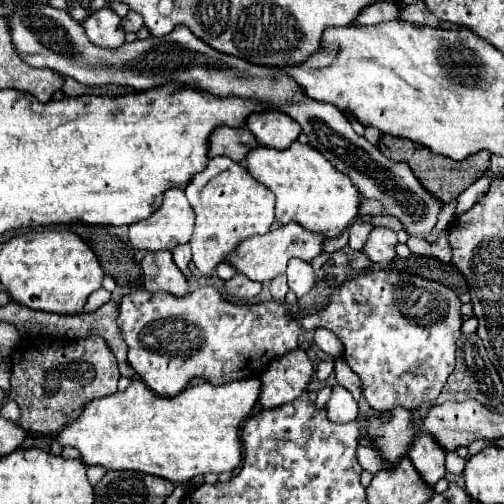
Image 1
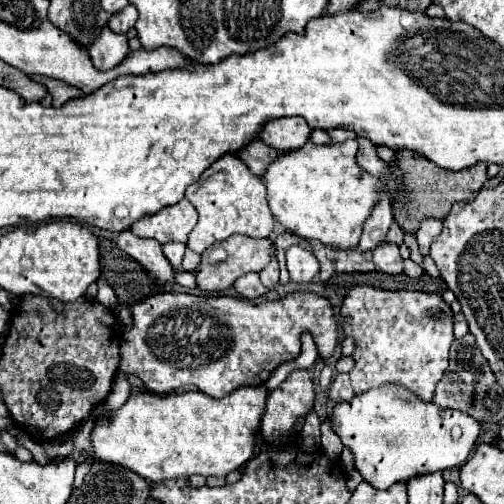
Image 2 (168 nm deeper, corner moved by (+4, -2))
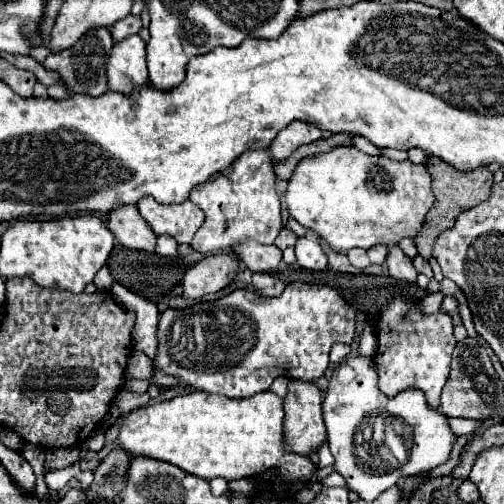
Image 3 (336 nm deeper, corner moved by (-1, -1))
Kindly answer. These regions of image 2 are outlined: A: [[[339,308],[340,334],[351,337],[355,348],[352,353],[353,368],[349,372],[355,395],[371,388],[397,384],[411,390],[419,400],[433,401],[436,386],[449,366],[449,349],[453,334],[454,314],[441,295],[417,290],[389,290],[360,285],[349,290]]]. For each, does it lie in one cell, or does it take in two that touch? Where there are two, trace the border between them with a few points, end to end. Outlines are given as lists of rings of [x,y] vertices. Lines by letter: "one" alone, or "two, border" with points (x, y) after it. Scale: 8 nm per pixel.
A: one

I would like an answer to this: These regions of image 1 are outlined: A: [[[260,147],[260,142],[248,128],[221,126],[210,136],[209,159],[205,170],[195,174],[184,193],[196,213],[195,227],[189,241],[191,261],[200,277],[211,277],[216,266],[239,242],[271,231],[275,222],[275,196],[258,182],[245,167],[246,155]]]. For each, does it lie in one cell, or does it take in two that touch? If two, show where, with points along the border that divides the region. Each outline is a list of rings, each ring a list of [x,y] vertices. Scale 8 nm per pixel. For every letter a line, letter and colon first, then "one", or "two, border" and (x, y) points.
A: two, border (209, 158), (215, 155), (226, 155), (233, 161), (243, 164)

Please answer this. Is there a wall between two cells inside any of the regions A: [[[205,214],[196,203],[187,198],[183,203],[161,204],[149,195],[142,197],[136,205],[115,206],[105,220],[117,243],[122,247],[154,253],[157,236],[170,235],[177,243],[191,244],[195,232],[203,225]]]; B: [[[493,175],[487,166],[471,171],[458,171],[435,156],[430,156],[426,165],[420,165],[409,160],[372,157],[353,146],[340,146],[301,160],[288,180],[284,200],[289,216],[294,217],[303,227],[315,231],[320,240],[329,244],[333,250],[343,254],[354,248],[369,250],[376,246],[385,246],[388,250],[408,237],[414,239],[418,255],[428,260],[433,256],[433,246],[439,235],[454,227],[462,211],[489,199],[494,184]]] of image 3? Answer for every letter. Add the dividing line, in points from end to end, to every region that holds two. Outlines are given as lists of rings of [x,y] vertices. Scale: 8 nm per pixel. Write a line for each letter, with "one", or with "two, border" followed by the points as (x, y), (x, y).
A: two, border (136, 205), (140, 216), (156, 236)
B: two, border (426, 165), (431, 178), (431, 187), (435, 200), (427, 211), (425, 220), (414, 238)

